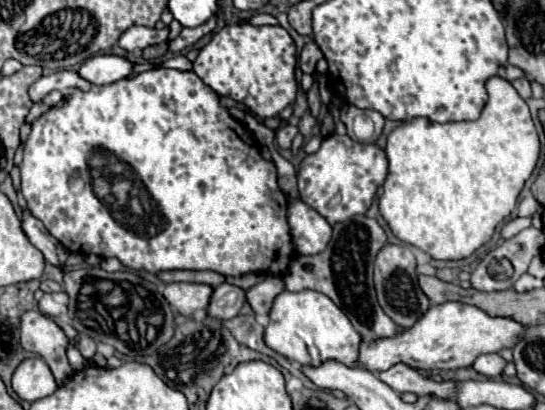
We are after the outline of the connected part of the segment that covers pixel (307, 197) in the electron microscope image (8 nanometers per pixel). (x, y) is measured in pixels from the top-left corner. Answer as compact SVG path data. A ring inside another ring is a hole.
M333 133L323 139L317 153L307 155L301 161L301 165L299 165L299 197L303 199L303 203L307 203L311 209L315 209L321 217L325 217L329 225L335 225L335 223L347 221L349 217L365 215L373 203L377 187L383 185L385 177L387 177L387 157L385 157L383 149L379 149L377 145L361 145L347 135Z

